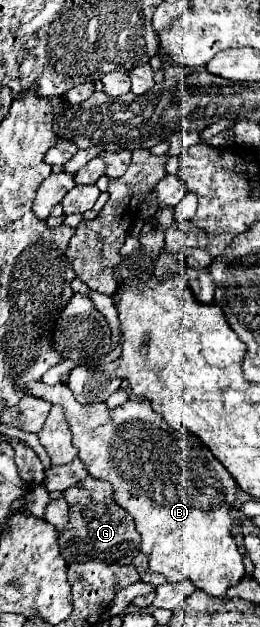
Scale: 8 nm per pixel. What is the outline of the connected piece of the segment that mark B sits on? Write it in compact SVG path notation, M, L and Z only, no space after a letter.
M32 382L24 386L26 394L44 398L52 404L60 404L66 410L72 442L78 448L78 458L86 464L86 470L114 486L114 500L132 514L136 530L142 536L142 554L150 556L150 570L166 576L168 582L190 580L198 590L210 596L224 598L226 590L240 584L244 578L242 554L232 538L232 506L238 486L230 472L212 456L198 436L188 430L176 430L156 414L148 400L128 400L126 404L108 410L106 404L80 404L66 384L42 384Z

